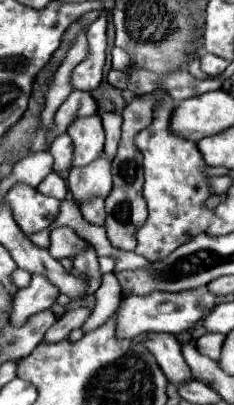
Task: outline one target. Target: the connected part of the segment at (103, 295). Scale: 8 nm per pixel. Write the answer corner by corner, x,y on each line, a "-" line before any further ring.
104,274
104,280
102,280
102,286
96,290
94,298
96,298
96,306
90,314
90,318
84,322
82,330
84,332
90,332
94,328
98,328
100,324
104,324
110,314
116,312
118,304
120,304
120,282
116,282
116,276
114,274

